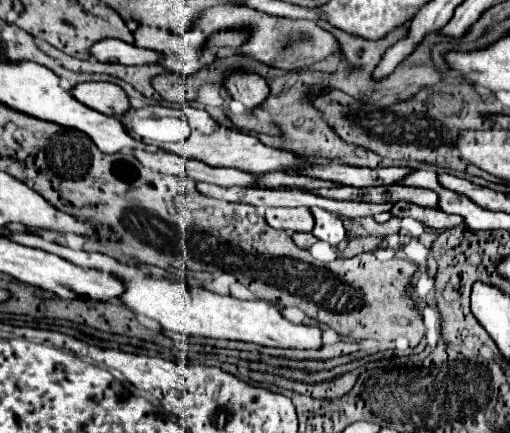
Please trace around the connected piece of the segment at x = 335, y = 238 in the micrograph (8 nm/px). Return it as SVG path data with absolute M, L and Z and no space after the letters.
M312 208L310 210L316 218L316 226L312 230L312 234L318 238L318 240L324 240L328 242L330 246L338 246L344 238L346 238L346 228L342 224L342 220L332 214L332 212L326 212L322 208Z

